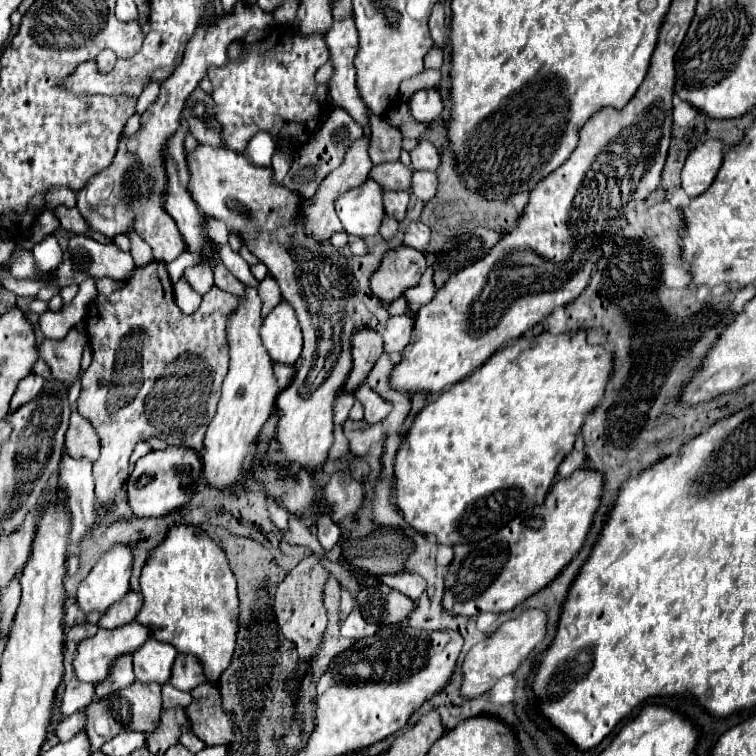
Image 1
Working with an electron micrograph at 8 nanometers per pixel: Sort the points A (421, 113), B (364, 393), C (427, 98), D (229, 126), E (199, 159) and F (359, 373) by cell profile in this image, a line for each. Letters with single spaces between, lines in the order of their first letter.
A C
B
D
E
F

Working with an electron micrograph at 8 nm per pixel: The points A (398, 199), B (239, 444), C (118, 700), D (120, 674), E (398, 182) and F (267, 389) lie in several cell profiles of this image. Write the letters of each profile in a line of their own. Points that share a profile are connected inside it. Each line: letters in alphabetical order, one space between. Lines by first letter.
A
B F
C
D
E

